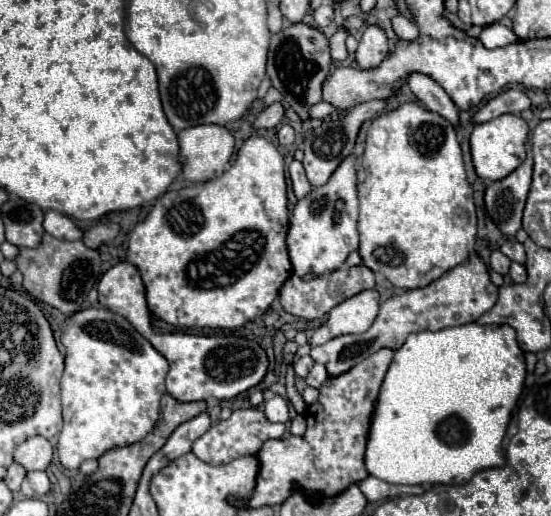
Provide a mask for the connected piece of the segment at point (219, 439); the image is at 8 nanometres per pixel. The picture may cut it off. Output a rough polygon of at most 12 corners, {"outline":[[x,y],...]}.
{"outline":[[259,408],[235,410],[193,444],[207,464],[229,464],[281,438]]}

